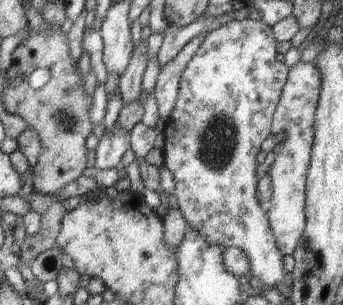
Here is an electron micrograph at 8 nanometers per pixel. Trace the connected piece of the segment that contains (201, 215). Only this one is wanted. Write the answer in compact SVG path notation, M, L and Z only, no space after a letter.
M249 17L245 20L234 20L228 22L216 30L212 30L204 38L200 49L196 52L196 55L192 57L190 63L186 66L186 69L182 72L181 78L179 79L179 90L178 97L169 115L169 119L166 125L167 132L165 135L170 133L170 140L165 143L162 148L163 152L163 165L168 167L168 171L172 173L174 180L175 192L173 193L173 202L180 208L184 219L188 222L188 225L193 230L199 231L205 240L208 240L211 244L217 246L224 246L229 248L230 246L238 246L244 251L245 256L250 262L252 268L252 275L256 275L258 279L261 279L264 285L270 285L270 287L276 288L284 281L286 272L282 266L283 255L278 249L277 241L274 239L272 228L270 227L266 209L261 206L257 196L257 183L259 182L256 176L256 167L258 165L256 161L256 155L261 150L262 143L266 141L266 137L271 134L271 123L273 122L273 115L280 101L282 88L287 80L289 67L284 63L278 61L276 45L277 39L273 34L273 27L265 24L264 21L251 20Z

